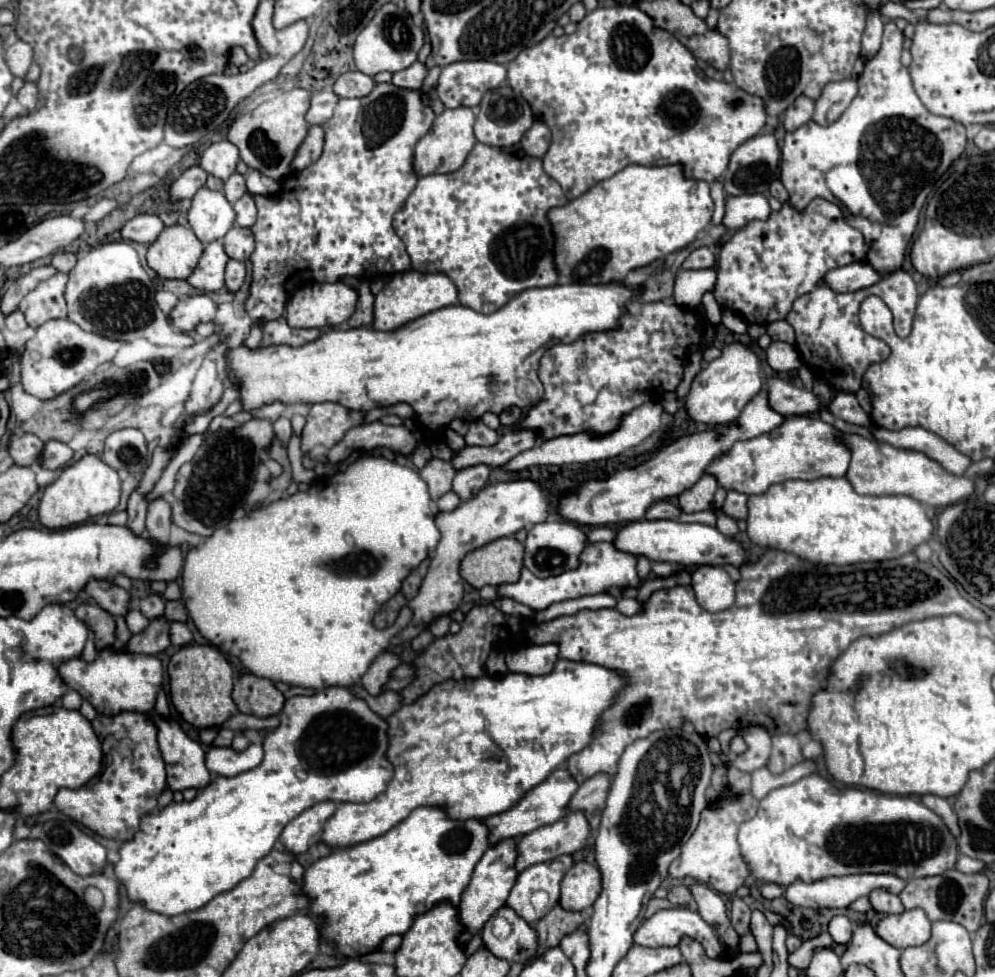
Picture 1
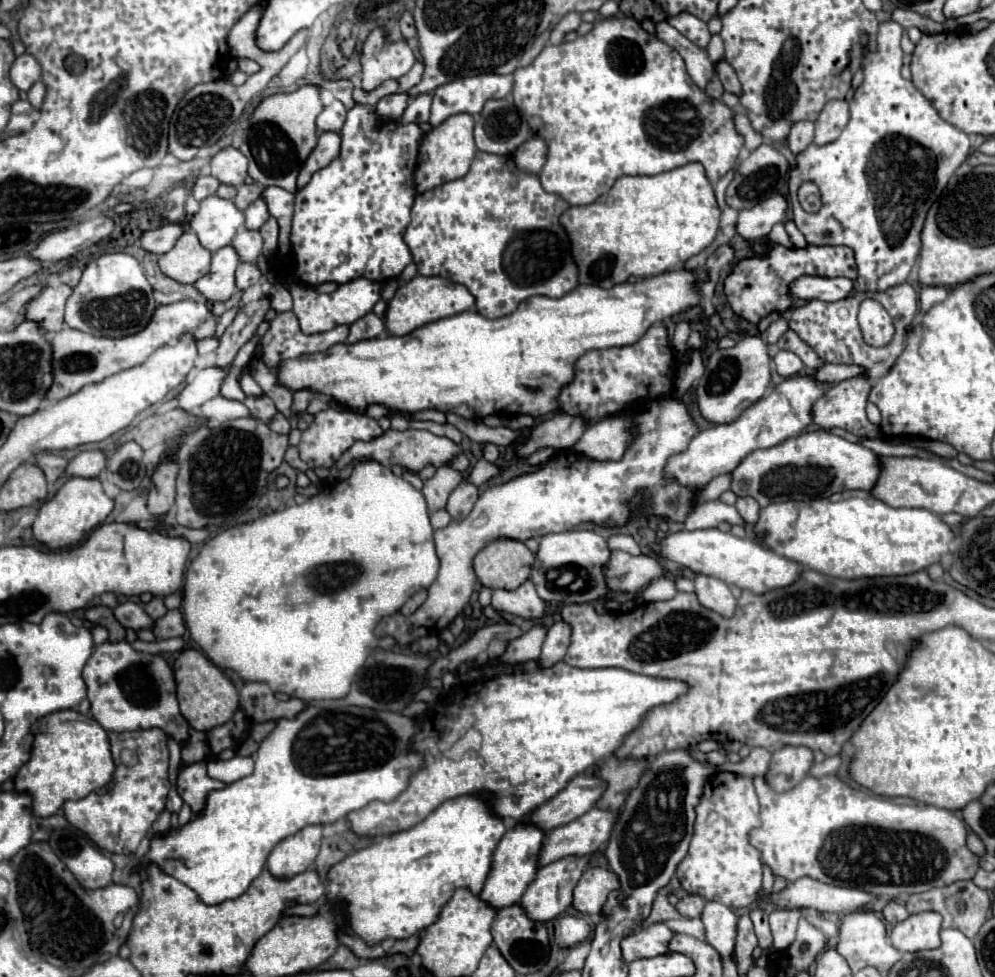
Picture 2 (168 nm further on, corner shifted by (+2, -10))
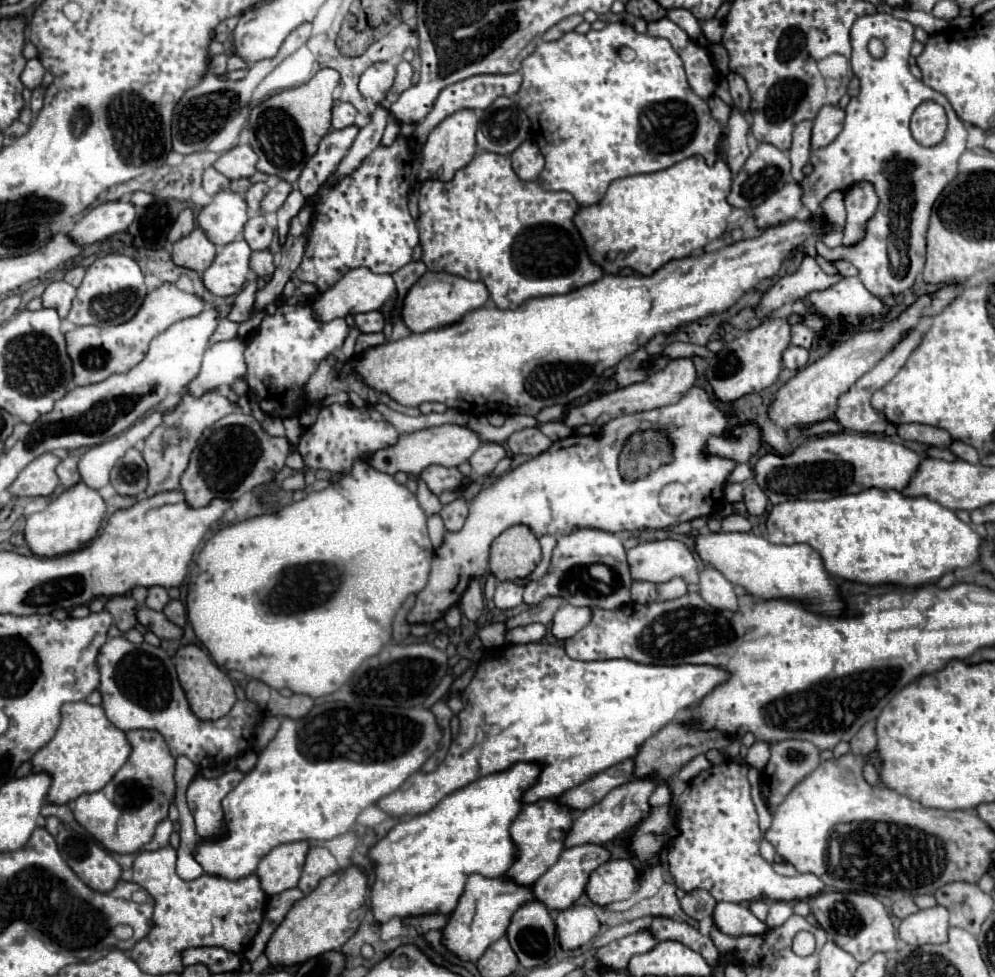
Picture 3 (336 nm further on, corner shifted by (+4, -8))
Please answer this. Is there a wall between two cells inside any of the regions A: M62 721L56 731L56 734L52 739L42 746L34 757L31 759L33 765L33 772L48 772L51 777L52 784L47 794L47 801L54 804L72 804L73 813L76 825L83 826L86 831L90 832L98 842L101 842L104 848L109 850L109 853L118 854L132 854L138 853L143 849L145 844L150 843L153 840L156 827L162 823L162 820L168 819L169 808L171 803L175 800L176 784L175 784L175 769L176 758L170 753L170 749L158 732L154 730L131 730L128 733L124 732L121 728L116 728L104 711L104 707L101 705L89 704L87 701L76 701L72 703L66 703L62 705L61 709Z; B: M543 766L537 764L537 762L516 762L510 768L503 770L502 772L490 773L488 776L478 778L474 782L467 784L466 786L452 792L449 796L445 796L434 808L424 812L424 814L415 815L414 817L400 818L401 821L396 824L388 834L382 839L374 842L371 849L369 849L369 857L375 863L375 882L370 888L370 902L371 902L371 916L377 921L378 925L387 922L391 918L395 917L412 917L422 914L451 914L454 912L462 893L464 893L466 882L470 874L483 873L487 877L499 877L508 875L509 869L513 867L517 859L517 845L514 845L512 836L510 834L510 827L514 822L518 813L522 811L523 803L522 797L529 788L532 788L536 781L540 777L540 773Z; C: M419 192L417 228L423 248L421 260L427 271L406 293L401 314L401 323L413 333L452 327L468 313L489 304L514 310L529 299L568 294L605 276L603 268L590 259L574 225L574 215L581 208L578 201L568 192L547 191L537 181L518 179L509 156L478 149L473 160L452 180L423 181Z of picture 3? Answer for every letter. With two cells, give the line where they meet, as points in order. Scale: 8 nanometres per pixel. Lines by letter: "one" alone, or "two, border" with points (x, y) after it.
A: two, border (127, 733), (131, 751), (125, 762), (101, 789), (82, 793), (71, 803)
B: one
C: two, border (427, 271), (445, 271), (468, 279), (479, 279), (489, 292), (490, 303)

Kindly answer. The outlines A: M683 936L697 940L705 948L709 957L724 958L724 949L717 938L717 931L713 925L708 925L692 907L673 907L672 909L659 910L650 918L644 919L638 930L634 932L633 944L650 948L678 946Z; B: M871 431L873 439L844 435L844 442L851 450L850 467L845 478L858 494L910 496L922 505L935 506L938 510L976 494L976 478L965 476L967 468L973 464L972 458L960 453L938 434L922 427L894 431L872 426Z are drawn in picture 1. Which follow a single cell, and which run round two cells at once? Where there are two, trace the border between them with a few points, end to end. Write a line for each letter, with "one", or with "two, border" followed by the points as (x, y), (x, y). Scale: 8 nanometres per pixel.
A: one
B: two, border (873, 439), (886, 441), (896, 447), (921, 451), (935, 459), (955, 475), (964, 475)

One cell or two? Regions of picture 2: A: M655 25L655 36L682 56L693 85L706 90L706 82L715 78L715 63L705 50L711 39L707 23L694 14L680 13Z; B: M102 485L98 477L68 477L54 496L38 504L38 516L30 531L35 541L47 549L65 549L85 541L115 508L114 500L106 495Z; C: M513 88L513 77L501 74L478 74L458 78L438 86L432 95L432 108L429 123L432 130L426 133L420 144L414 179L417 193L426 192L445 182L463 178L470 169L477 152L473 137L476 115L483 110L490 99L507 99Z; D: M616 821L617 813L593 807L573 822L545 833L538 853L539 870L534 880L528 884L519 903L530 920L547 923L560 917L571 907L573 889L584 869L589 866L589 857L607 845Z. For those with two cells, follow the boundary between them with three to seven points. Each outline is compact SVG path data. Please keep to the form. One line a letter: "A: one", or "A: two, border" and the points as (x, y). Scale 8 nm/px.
A: two, border (666, 21), (685, 35), (704, 49)
B: one
C: two, border (475, 116), (465, 112), (456, 113), (433, 127)
D: two, border (589, 856), (567, 855), (539, 867)

